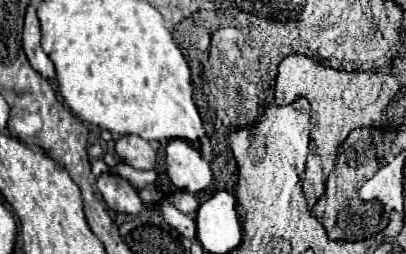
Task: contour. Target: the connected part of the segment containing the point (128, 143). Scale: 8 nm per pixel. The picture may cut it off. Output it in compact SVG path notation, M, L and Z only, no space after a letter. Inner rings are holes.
M124 135L116 141L116 155L138 171L154 169L156 165L156 151L138 135Z

